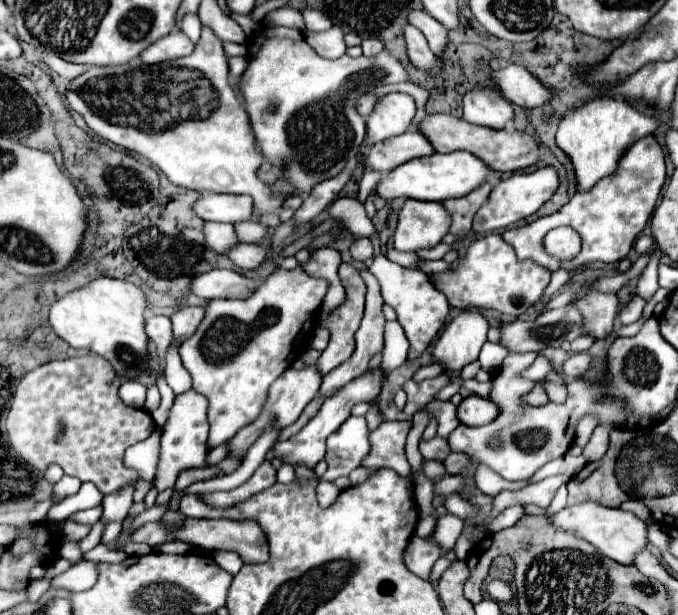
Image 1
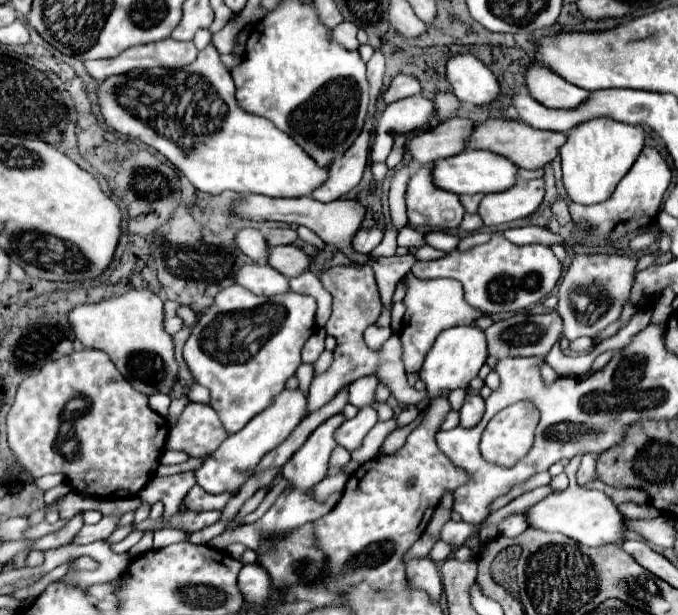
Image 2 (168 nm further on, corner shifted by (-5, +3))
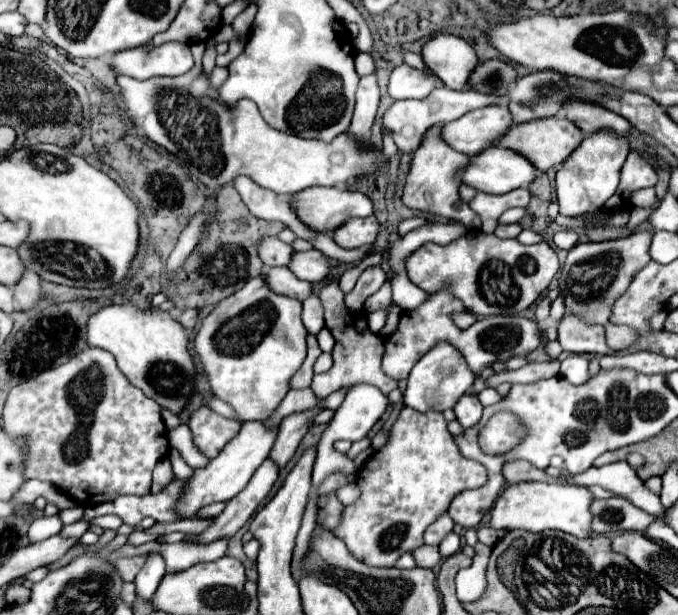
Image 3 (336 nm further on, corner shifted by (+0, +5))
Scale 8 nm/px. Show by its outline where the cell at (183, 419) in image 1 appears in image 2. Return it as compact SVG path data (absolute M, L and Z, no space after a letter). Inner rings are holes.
M193 471L177 473L168 478L152 478L146 484L144 492L140 492L140 498L148 504L162 502L164 504L162 520L168 520L180 510L180 502L195 484Z

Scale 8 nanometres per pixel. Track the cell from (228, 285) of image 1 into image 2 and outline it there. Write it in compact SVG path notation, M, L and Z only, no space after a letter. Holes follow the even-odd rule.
M250 264L240 268L240 272L234 274L234 280L252 290L254 294L262 294L262 296L276 296L276 294L284 294L290 290L288 286L288 278L280 272L276 272L276 268L272 268L270 264Z

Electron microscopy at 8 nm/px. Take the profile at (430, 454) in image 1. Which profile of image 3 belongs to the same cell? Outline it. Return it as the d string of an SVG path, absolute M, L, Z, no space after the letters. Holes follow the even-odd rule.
M463 394L457 404L455 404L455 416L459 420L459 424L463 428L469 428L469 426L475 426L475 422L479 422L481 418L481 402L477 400L477 396L471 396L471 394Z

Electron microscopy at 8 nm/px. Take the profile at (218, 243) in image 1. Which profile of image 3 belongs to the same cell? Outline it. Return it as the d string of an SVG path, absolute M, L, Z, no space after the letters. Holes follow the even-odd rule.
M265 236L257 242L257 252L265 266L287 266L287 262L291 260L293 248L285 242L281 242L279 238Z

